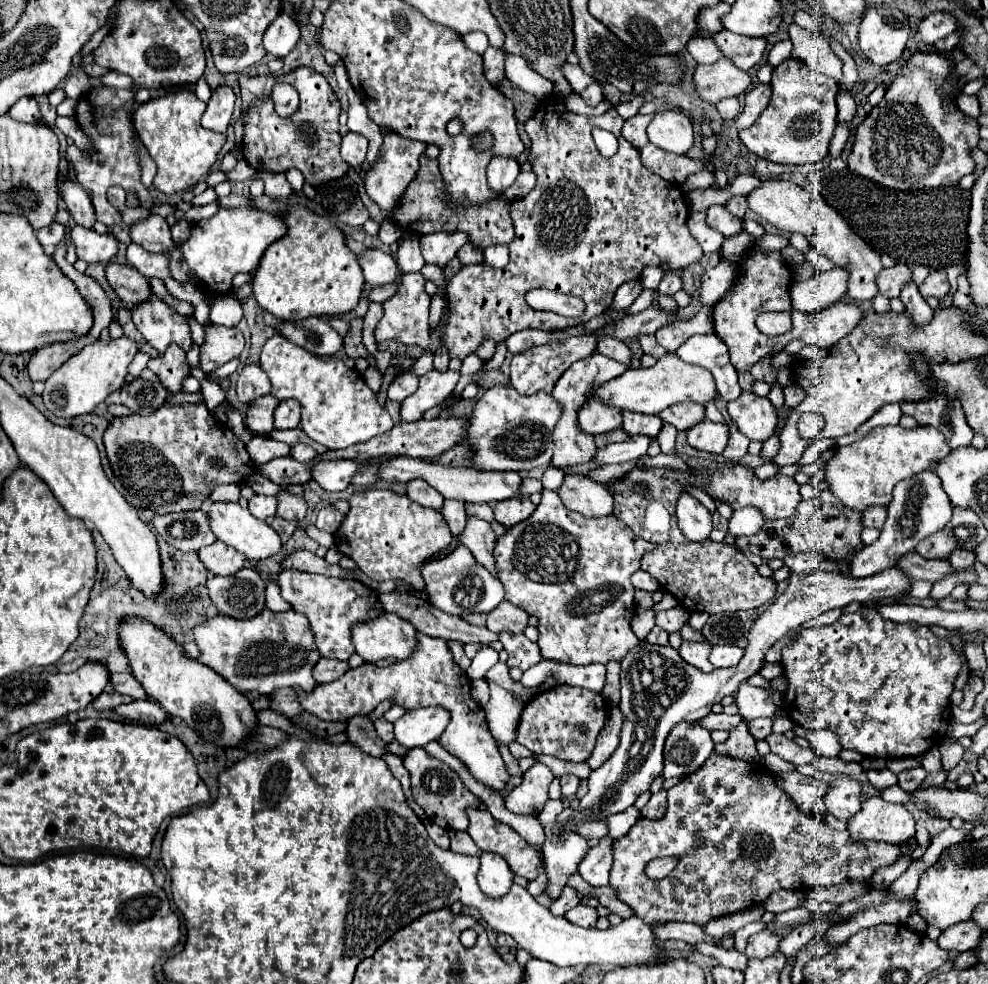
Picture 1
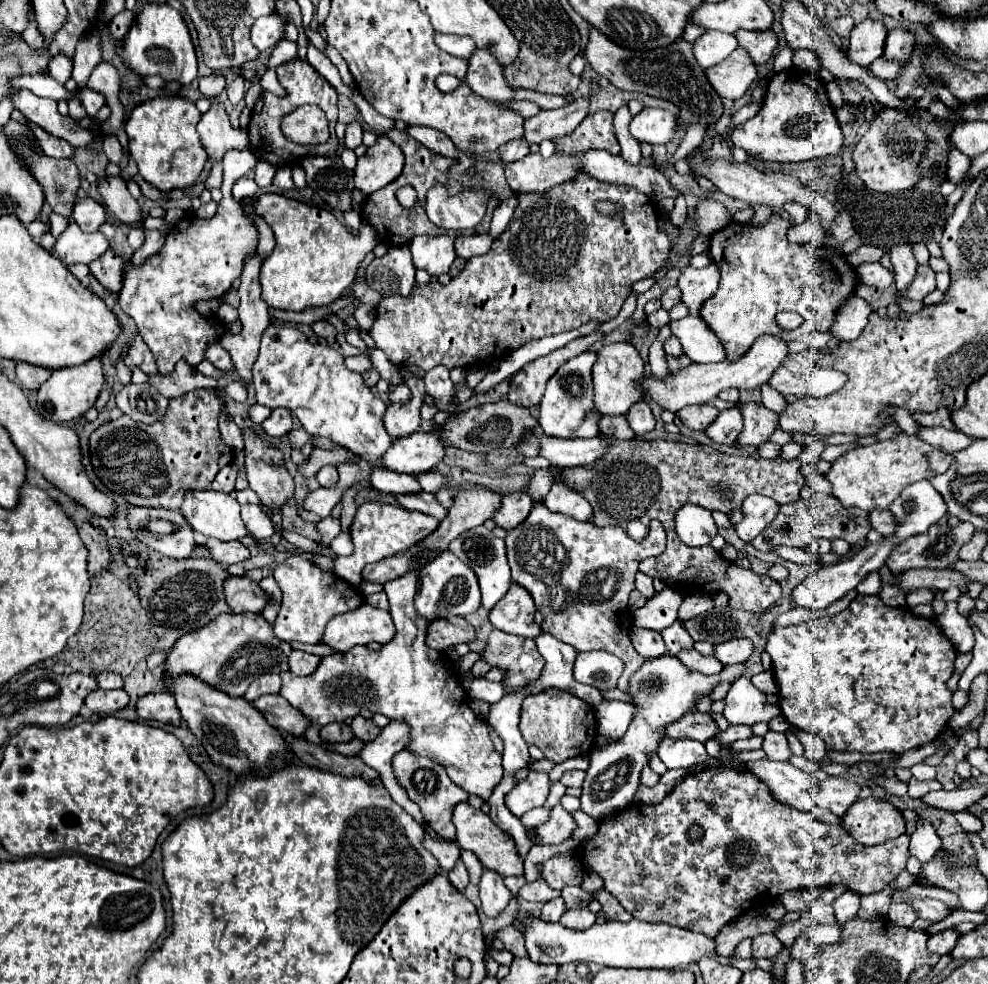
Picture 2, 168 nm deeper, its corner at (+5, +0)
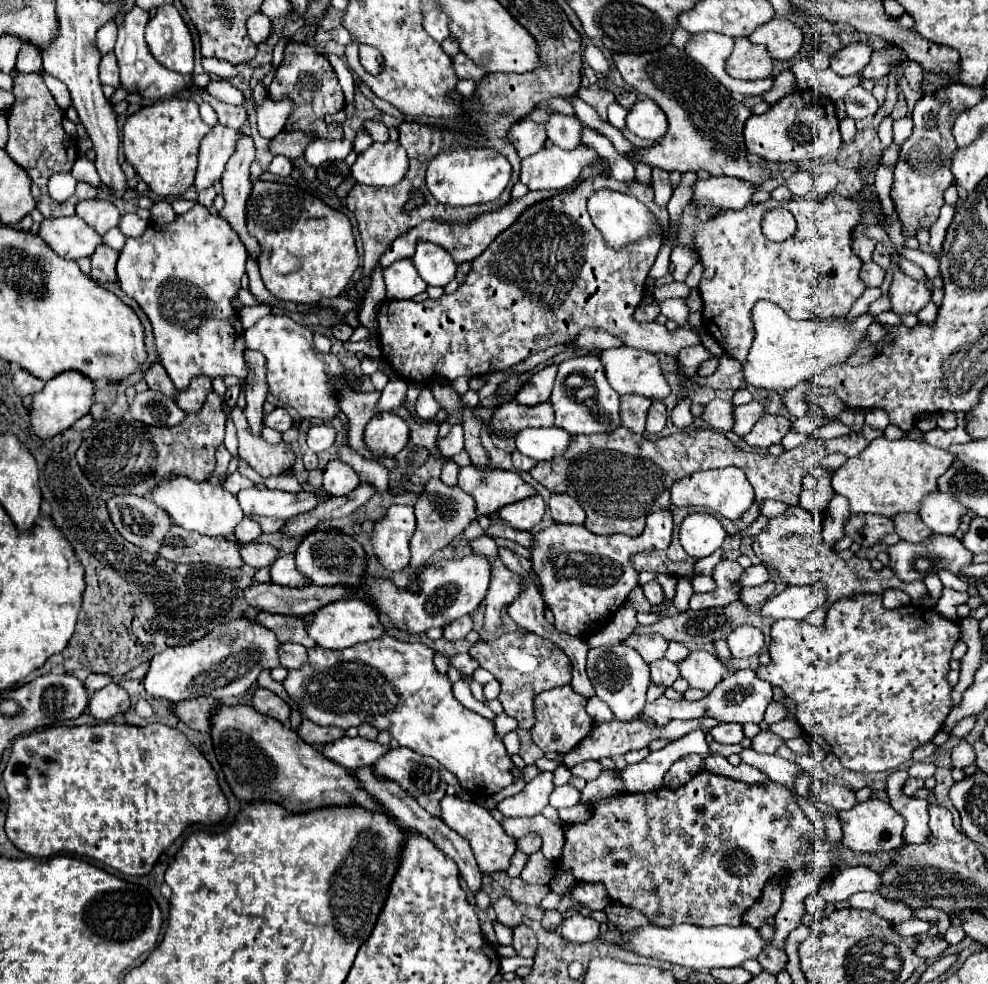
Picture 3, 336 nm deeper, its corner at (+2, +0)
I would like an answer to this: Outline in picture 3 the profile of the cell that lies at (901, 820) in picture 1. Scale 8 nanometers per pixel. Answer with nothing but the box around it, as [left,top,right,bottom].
[838,797,906,853]

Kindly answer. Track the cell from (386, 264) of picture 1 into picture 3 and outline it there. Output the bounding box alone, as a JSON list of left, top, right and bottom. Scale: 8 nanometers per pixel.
[384,259,428,299]

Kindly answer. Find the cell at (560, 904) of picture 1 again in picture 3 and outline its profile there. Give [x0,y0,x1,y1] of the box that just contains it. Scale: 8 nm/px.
[542,909,562,931]

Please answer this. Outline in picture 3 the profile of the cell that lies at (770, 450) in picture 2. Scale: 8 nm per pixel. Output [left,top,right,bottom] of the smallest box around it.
[782,433,812,449]

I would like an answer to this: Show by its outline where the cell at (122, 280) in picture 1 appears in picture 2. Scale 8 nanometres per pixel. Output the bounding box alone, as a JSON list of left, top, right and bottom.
[89,251,123,293]

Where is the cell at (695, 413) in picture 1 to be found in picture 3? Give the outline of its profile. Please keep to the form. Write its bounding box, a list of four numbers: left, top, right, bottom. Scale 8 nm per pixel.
[702,399,734,431]

